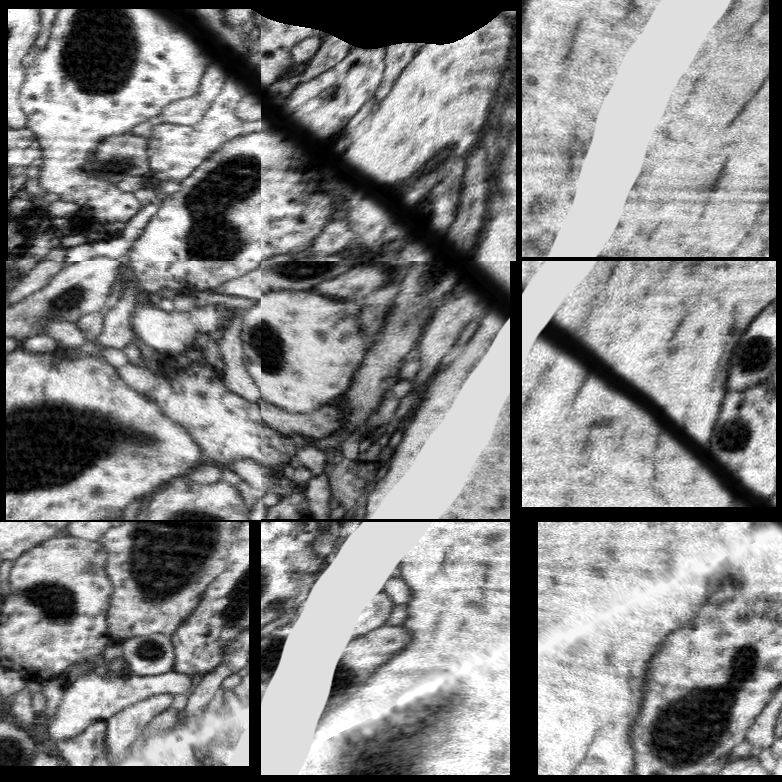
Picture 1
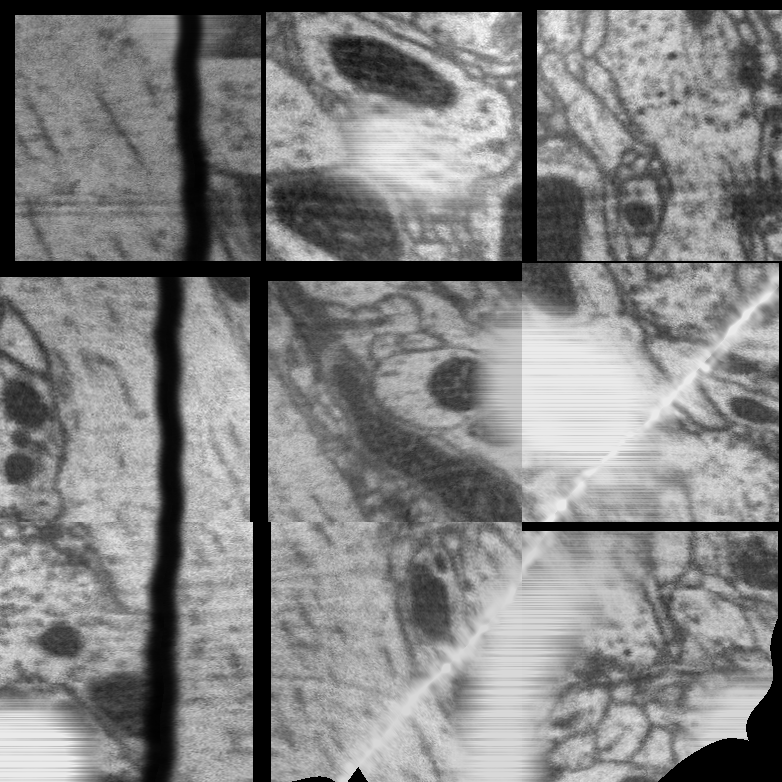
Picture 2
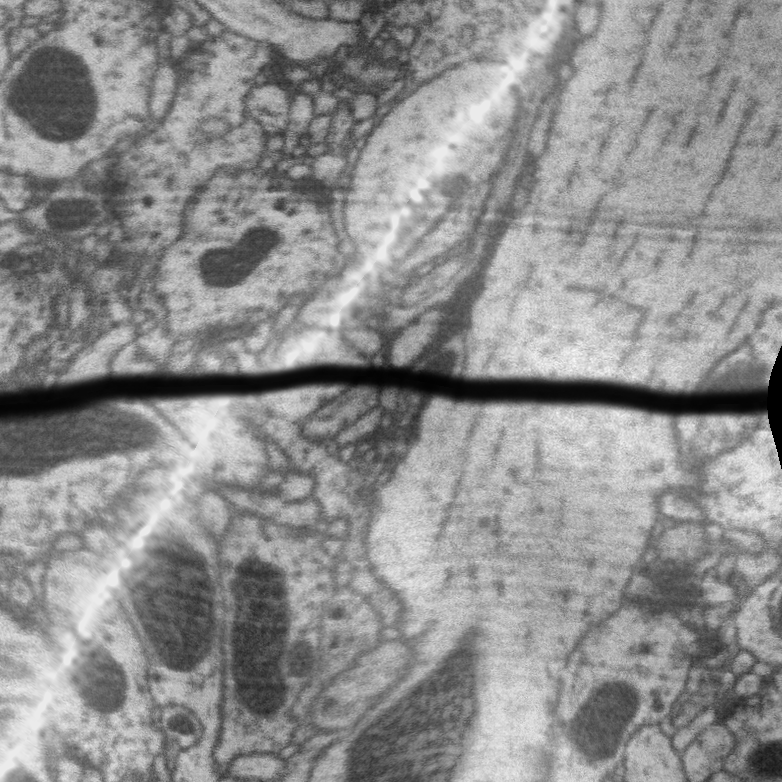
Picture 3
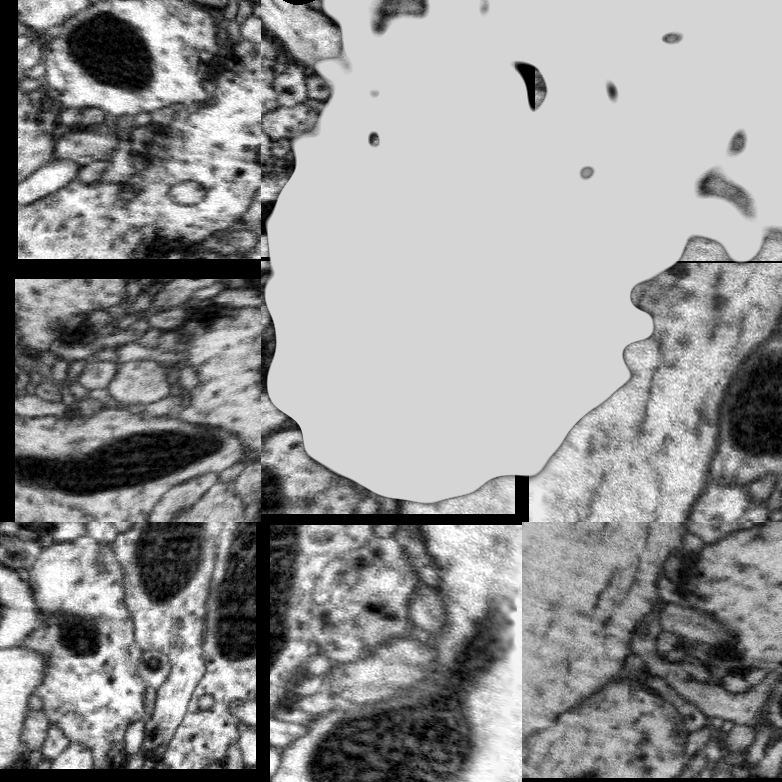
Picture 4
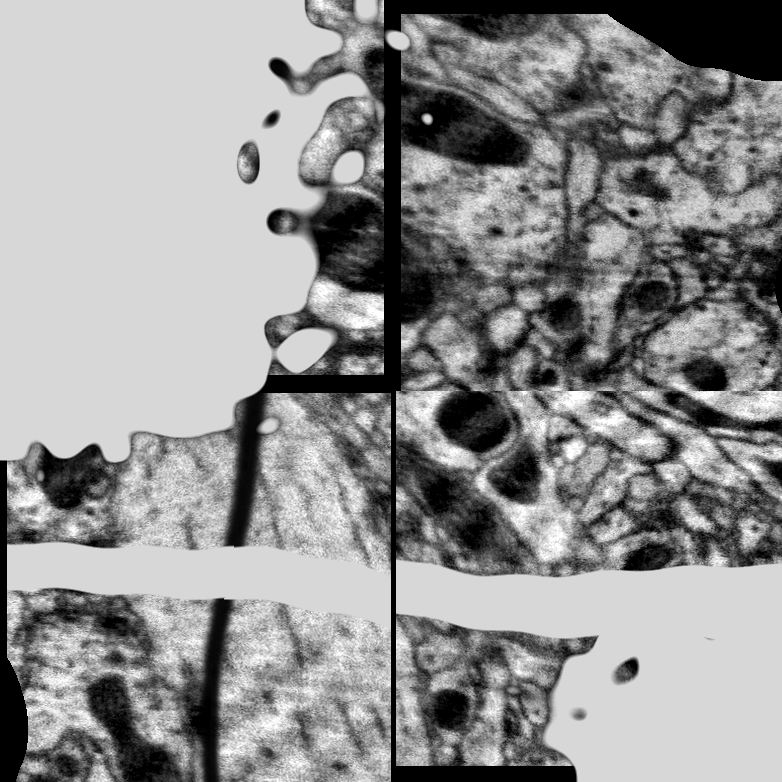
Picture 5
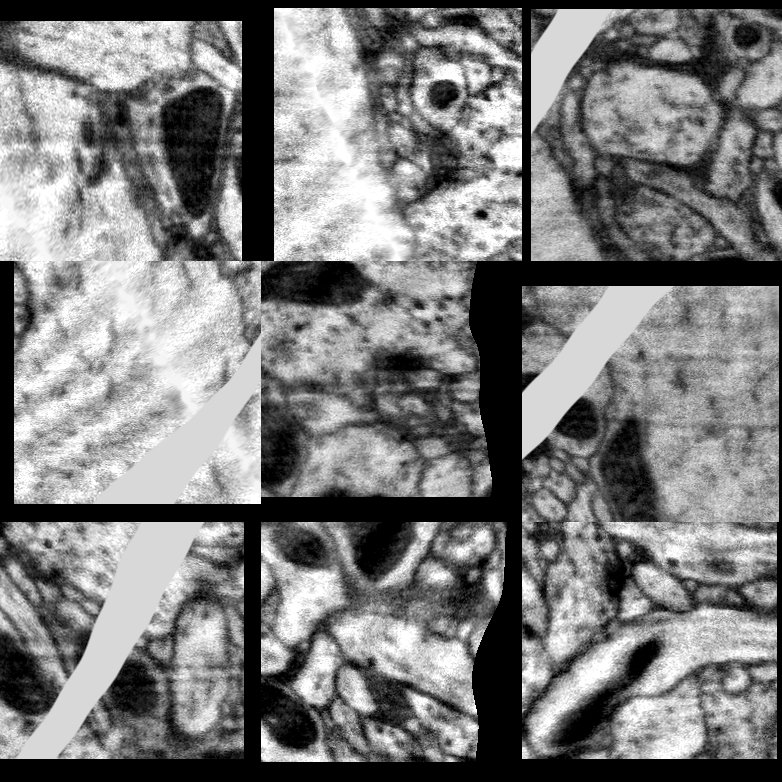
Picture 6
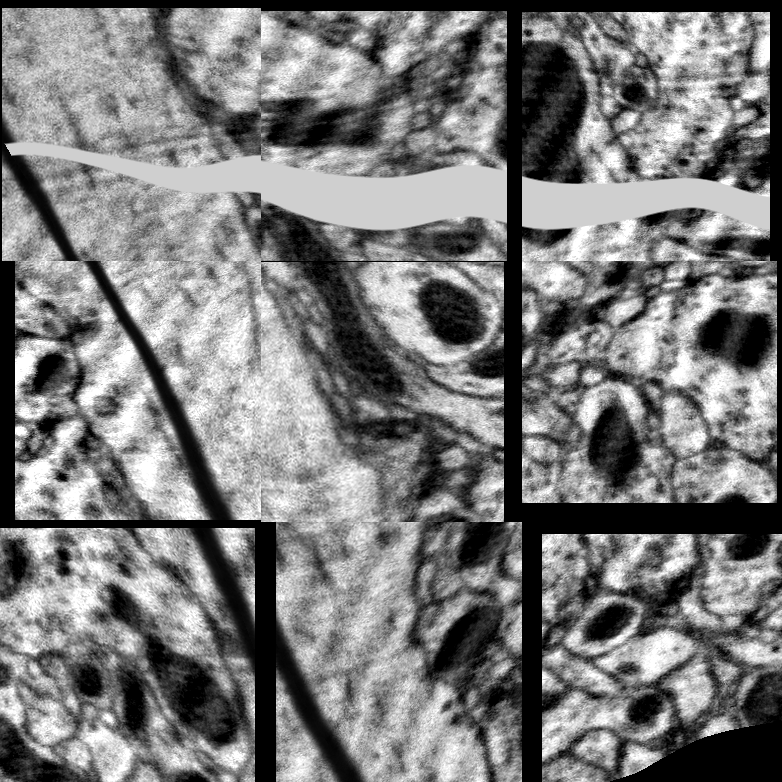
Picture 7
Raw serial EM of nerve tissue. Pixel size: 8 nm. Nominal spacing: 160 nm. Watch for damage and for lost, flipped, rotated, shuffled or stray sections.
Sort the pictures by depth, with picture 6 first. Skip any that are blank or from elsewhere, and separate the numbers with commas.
6, 5, 2, 7, 1, 3, 4

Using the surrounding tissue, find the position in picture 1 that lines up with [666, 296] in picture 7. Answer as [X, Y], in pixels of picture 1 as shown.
[92, 373]

